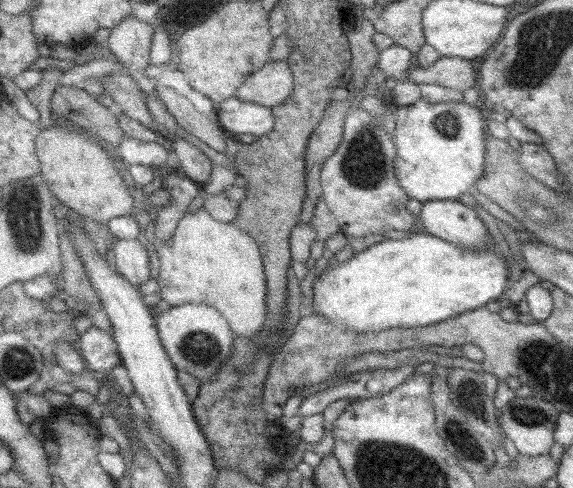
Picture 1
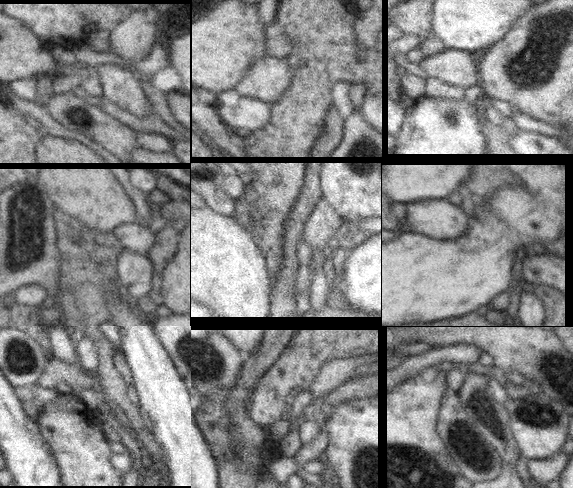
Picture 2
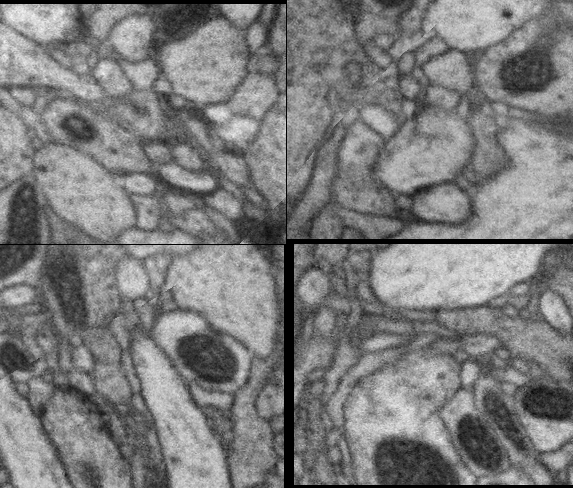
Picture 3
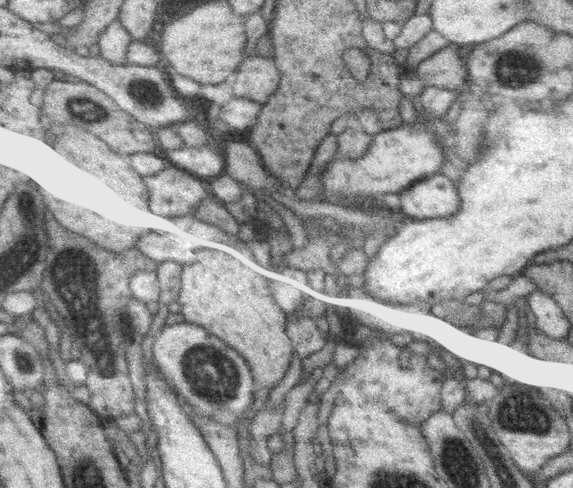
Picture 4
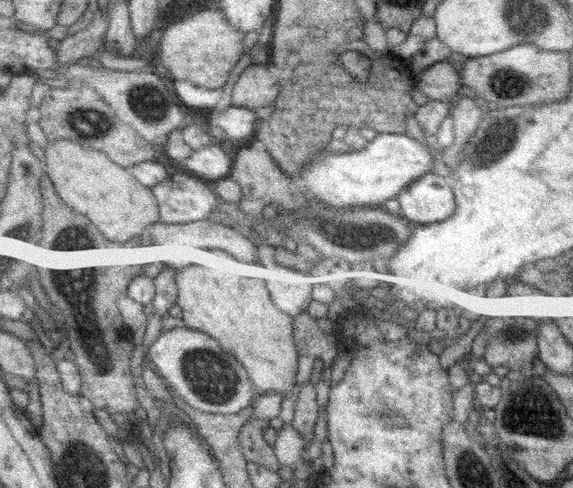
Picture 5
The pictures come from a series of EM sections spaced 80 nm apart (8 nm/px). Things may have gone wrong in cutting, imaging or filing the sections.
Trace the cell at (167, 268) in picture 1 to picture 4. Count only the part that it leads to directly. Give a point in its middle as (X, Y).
(230, 297)

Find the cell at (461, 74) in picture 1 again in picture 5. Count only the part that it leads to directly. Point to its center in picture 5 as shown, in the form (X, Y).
(440, 82)

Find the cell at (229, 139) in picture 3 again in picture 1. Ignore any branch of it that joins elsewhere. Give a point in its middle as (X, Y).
(251, 119)

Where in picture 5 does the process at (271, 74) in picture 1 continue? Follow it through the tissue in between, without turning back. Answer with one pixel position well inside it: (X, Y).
(256, 88)

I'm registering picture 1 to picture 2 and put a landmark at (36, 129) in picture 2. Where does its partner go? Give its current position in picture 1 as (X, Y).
(37, 126)

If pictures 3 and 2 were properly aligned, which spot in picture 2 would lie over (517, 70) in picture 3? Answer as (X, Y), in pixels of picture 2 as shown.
(518, 70)

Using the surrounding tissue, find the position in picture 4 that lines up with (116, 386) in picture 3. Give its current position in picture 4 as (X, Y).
(116, 399)

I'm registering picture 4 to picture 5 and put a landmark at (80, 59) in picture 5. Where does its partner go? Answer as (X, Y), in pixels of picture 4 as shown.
(78, 53)

